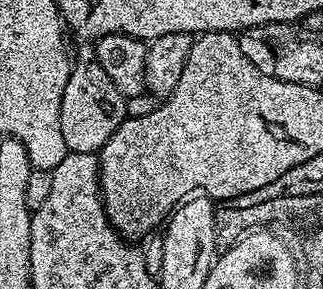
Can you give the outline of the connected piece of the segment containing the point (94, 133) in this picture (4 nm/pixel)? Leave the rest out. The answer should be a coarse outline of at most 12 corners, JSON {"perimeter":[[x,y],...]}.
{"perimeter":[[70,34],[59,108],[71,153],[97,154],[128,116],[96,61],[95,37]]}

